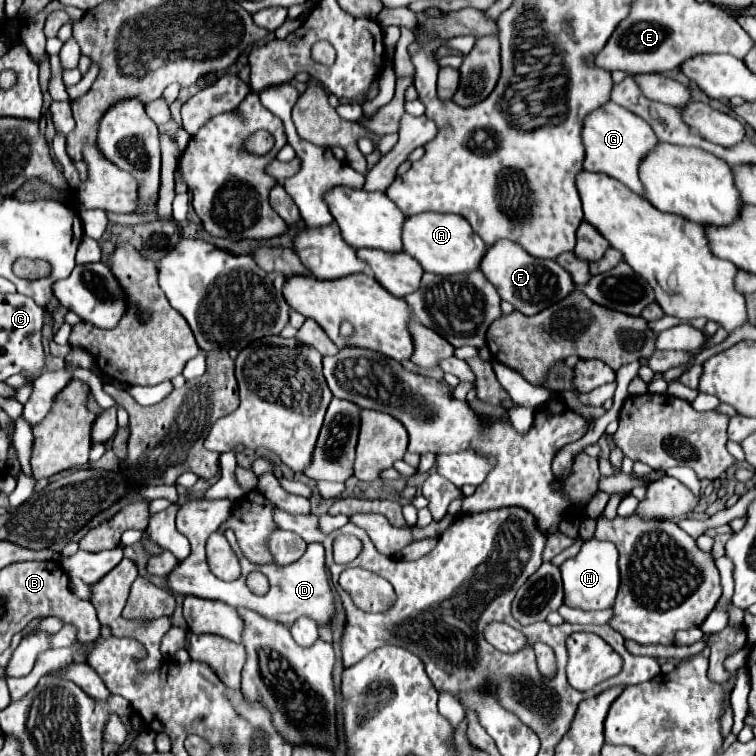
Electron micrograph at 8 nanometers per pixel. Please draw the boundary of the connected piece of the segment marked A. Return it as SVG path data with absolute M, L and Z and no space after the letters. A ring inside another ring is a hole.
M419 213L405 217L401 241L403 241L403 251L415 257L421 263L423 271L437 275L455 275L479 269L481 257L485 255L487 249L487 245L471 229L467 219L451 213Z

